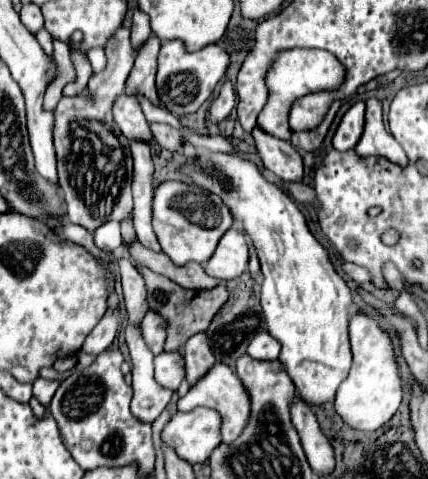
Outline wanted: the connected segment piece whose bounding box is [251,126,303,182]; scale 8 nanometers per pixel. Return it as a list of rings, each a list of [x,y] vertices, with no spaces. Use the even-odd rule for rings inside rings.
[[[257,126],[253,128],[251,134],[255,140],[257,152],[263,160],[263,166],[273,176],[277,176],[277,180],[299,182],[303,178],[303,160],[291,142],[277,140],[275,136],[269,136],[267,132],[261,132],[261,128]]]

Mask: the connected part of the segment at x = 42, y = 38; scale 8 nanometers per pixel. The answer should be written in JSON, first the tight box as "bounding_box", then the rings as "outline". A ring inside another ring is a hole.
{"bounding_box":[36,27,53,57],"outline":[[[43,27],[37,34],[36,39],[39,44],[42,46],[44,52],[48,55],[53,57],[53,40],[48,33],[48,31]]]}

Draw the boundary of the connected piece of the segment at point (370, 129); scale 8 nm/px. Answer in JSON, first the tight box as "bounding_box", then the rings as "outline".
{"bounding_box":[356,98,407,166],"outline":[[[370,98],[366,101],[365,129],[356,145],[359,156],[383,156],[397,166],[407,164],[407,154],[401,144],[385,130],[383,107],[380,100]]]}

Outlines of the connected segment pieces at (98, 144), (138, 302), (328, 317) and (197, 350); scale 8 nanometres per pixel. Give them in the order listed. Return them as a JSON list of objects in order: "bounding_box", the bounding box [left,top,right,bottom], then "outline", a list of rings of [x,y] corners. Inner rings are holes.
[{"bounding_box":[53,26,135,232],"outline":[[[121,26],[105,44],[107,66],[103,72],[93,74],[89,80],[89,90],[93,102],[83,98],[61,98],[55,108],[55,128],[53,144],[57,154],[59,186],[67,202],[69,222],[95,232],[101,224],[109,220],[121,220],[133,216],[131,200],[131,178],[133,178],[133,158],[131,146],[113,120],[113,102],[125,90],[125,80],[133,68],[135,52],[129,40],[129,28]]]},{"bounding_box":[119,258,149,328],"outline":[[[119,258],[119,274],[129,320],[133,320],[133,324],[141,328],[141,316],[145,316],[145,312],[149,310],[149,304],[145,302],[145,280],[129,258]]]},{"bounding_box":[181,152,353,406],"outline":[[[217,152],[199,158],[197,168],[199,170],[187,164],[181,170],[191,182],[221,196],[221,200],[231,208],[235,218],[249,234],[253,246],[257,248],[261,260],[261,272],[263,272],[261,306],[267,322],[267,332],[281,344],[279,362],[285,366],[285,372],[293,380],[297,388],[297,398],[303,400],[305,404],[317,404],[317,406],[333,400],[339,384],[345,380],[351,368],[351,350],[349,350],[349,336],[347,336],[347,324],[353,304],[351,290],[333,268],[327,250],[309,232],[305,218],[299,212],[299,208],[293,204],[293,200],[279,186],[265,180],[255,164],[233,154]]]},{"bounding_box":[185,332,215,384],"outline":[[[197,332],[185,342],[185,368],[187,368],[187,380],[189,384],[195,384],[205,372],[215,364],[215,356],[209,348],[205,332]]]}]

